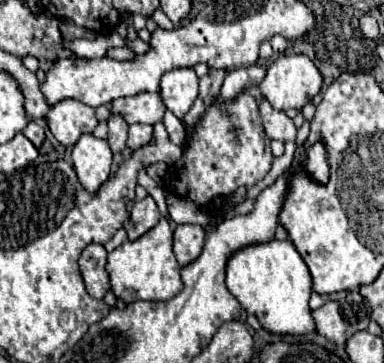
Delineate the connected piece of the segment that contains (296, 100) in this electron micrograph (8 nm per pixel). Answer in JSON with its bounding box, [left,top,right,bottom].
[260,55,322,111]

